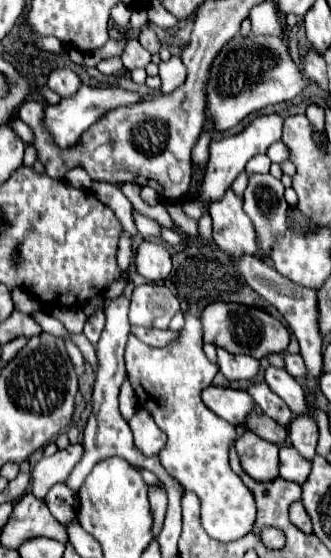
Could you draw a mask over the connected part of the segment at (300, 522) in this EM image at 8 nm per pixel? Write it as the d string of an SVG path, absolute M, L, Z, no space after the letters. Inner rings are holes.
M298 500L298 502L294 502L294 504L290 506L290 520L292 520L292 524L294 524L296 528L300 528L302 532L306 532L306 534L310 534L310 532L312 532L310 516L308 516L308 512L304 510L304 506L302 506L302 502L300 502L300 500Z

